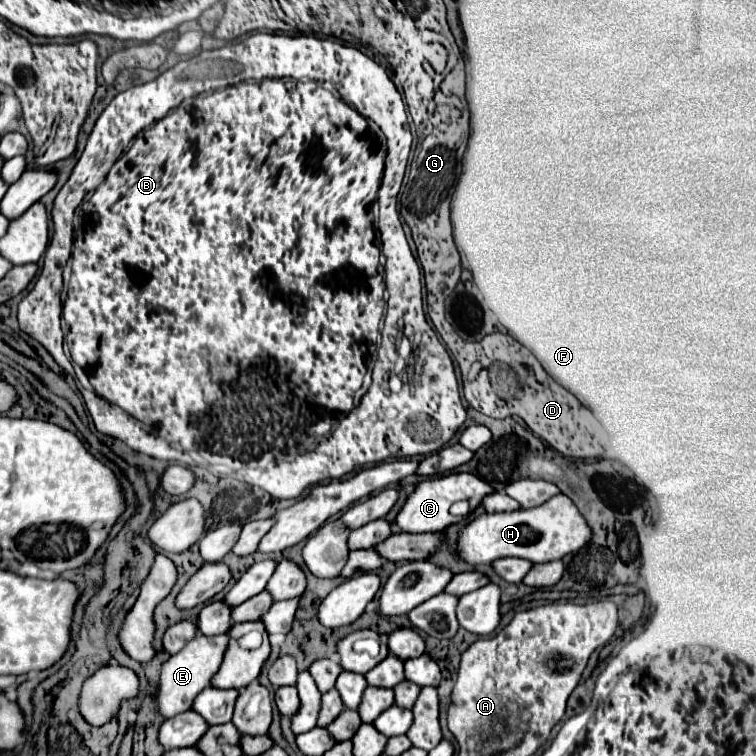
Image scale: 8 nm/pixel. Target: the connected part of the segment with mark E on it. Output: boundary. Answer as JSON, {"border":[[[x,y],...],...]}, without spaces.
{"border":[[[196,635],[192,641],[188,641],[188,645],[184,645],[182,651],[178,651],[176,655],[170,655],[170,659],[166,659],[162,663],[154,703],[156,703],[158,713],[164,719],[188,711],[192,705],[192,697],[196,697],[196,693],[200,693],[200,689],[208,687],[212,673],[216,673],[216,669],[220,667],[220,661],[224,655],[224,645],[228,645],[228,635],[214,635],[214,637]]]}

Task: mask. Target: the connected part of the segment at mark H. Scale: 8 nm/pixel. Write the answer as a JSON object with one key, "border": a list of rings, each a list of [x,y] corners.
{"border":[[[560,493],[540,507],[478,515],[458,531],[454,555],[468,565],[488,565],[500,557],[520,557],[532,563],[546,563],[578,551],[590,541],[590,535],[592,531],[576,505]]]}

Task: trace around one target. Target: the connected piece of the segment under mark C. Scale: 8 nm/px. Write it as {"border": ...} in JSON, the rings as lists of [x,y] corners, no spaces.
{"border":[[[450,473],[450,475],[442,475],[442,477],[434,477],[434,479],[426,479],[426,481],[420,481],[414,491],[408,495],[408,499],[404,501],[402,509],[398,511],[396,519],[394,519],[394,525],[400,529],[400,531],[406,531],[406,533],[434,533],[434,531],[440,531],[452,523],[458,523],[460,517],[454,517],[450,515],[450,505],[456,503],[456,501],[468,501],[470,507],[478,507],[482,497],[492,493],[494,489],[484,483],[484,481],[478,481],[478,477],[470,475],[470,473]]]}

